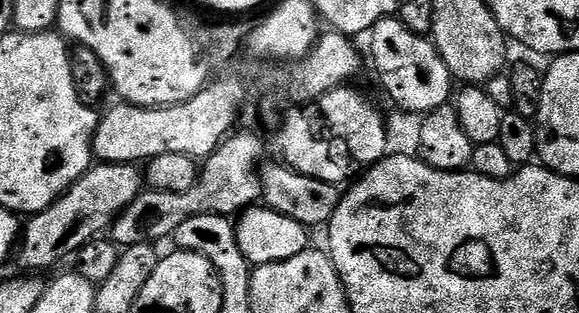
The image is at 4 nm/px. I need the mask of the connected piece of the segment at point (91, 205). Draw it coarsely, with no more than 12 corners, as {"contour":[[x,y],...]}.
{"contour":[[131,163],[89,167],[27,220],[21,268],[40,273],[103,236],[145,187]]}

